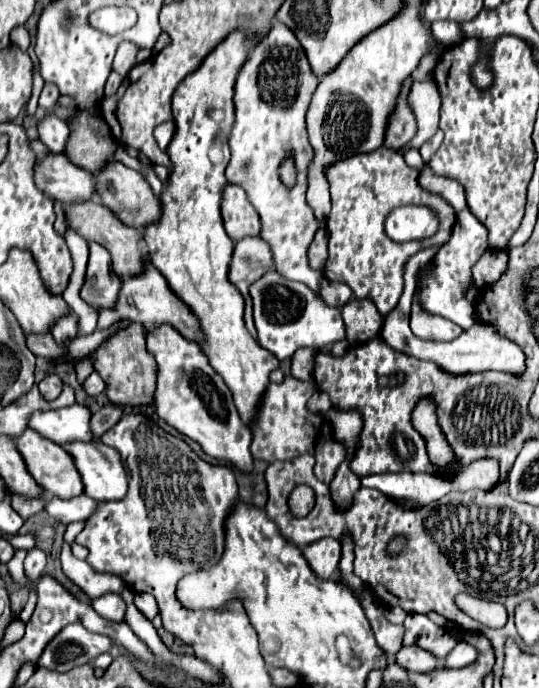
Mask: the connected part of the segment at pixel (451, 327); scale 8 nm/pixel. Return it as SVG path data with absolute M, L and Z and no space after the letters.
M417 276L417 290L413 296L413 308L411 308L411 330L421 340L435 340L435 342L449 342L455 340L463 330L453 324L447 318L427 314L419 306L419 276Z

